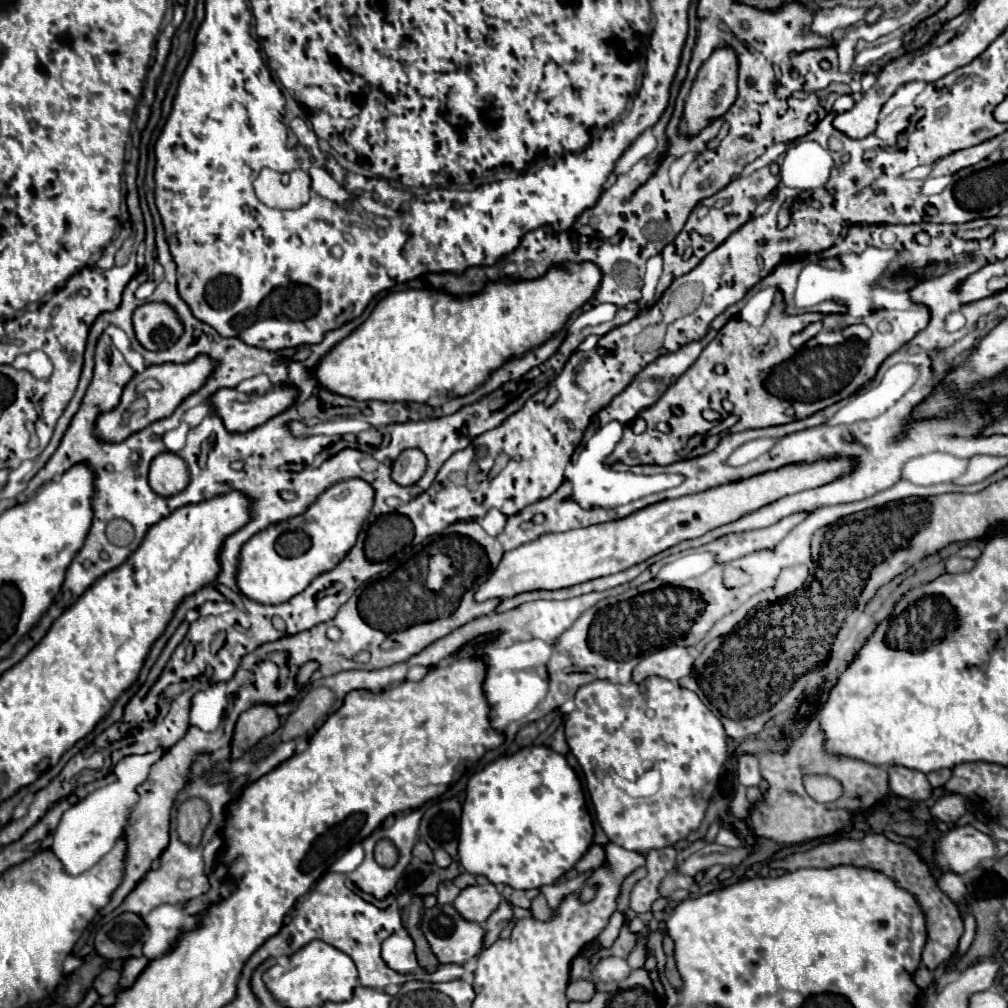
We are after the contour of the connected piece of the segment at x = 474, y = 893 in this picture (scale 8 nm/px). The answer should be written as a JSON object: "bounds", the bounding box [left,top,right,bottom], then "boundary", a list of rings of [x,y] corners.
{"bounds":[452,885,502,923],"boundary":[[[474,885],[462,889],[452,905],[466,921],[484,923],[488,915],[498,907],[500,901],[502,897],[494,885],[484,885],[484,887]]]}

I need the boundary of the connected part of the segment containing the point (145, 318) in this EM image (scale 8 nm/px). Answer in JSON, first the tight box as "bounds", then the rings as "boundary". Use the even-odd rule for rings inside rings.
{"bounds":[134,303,184,351],"boundary":[[[144,303],[134,311],[134,331],[148,351],[172,347],[184,333],[184,325],[168,303]]]}

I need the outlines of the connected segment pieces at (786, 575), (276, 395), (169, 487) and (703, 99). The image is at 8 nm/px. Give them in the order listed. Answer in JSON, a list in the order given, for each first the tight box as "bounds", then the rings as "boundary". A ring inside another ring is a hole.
[{"bounds":[774,565,808,597],"boundary":[[[796,565],[796,567],[784,569],[778,575],[778,579],[776,579],[774,593],[778,597],[786,597],[786,595],[794,593],[798,587],[802,587],[802,583],[806,581],[806,577],[808,577],[808,567],[804,567],[804,565]]]},{"bounds":[210,385,298,433],"boundary":[[[274,385],[270,391],[262,393],[262,395],[256,395],[256,393],[240,393],[238,389],[220,389],[212,395],[210,403],[218,409],[218,415],[222,417],[224,425],[228,431],[232,433],[244,433],[244,431],[252,431],[254,427],[266,423],[268,419],[280,415],[282,411],[286,411],[288,407],[294,405],[298,397],[298,389],[292,387],[292,385]]]},{"bounds":[148,451,190,497],"boundary":[[[166,451],[152,459],[148,483],[154,493],[158,493],[162,497],[176,495],[188,485],[188,481],[190,481],[188,465],[176,453]]]},{"bounds":[684,45,738,135],"boundary":[[[728,45],[718,47],[700,67],[696,81],[690,89],[690,95],[686,99],[684,105],[684,121],[688,127],[690,135],[700,133],[700,129],[704,129],[704,125],[708,125],[710,119],[714,117],[722,117],[730,105],[736,101],[738,89],[736,89],[736,81],[738,81],[738,59],[736,59],[736,51]]]}]

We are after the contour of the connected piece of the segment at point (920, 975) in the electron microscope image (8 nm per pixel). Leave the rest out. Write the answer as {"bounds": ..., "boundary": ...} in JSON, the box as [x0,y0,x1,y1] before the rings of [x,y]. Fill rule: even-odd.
{"bounds":[914,965,934,989],"boundary":[[[922,965],[916,973],[914,973],[914,983],[920,987],[920,989],[926,989],[926,987],[930,987],[932,983],[934,983],[934,979],[932,979],[932,973]]]}

